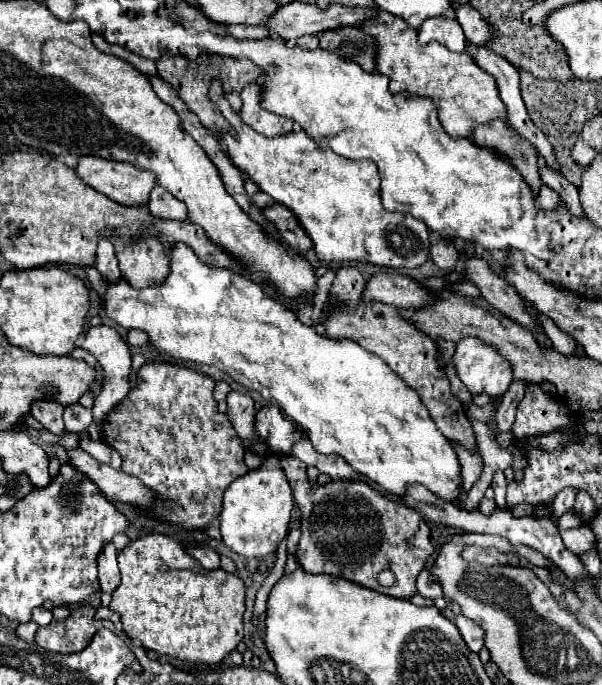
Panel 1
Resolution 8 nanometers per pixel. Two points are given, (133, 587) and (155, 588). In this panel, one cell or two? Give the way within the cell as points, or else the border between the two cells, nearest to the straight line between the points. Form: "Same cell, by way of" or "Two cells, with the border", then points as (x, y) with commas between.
Same cell, by way of (143, 592)

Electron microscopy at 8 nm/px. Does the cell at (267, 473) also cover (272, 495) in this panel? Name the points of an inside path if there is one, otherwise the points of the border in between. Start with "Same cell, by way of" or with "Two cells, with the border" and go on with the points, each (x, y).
Same cell, by way of (273, 482)

